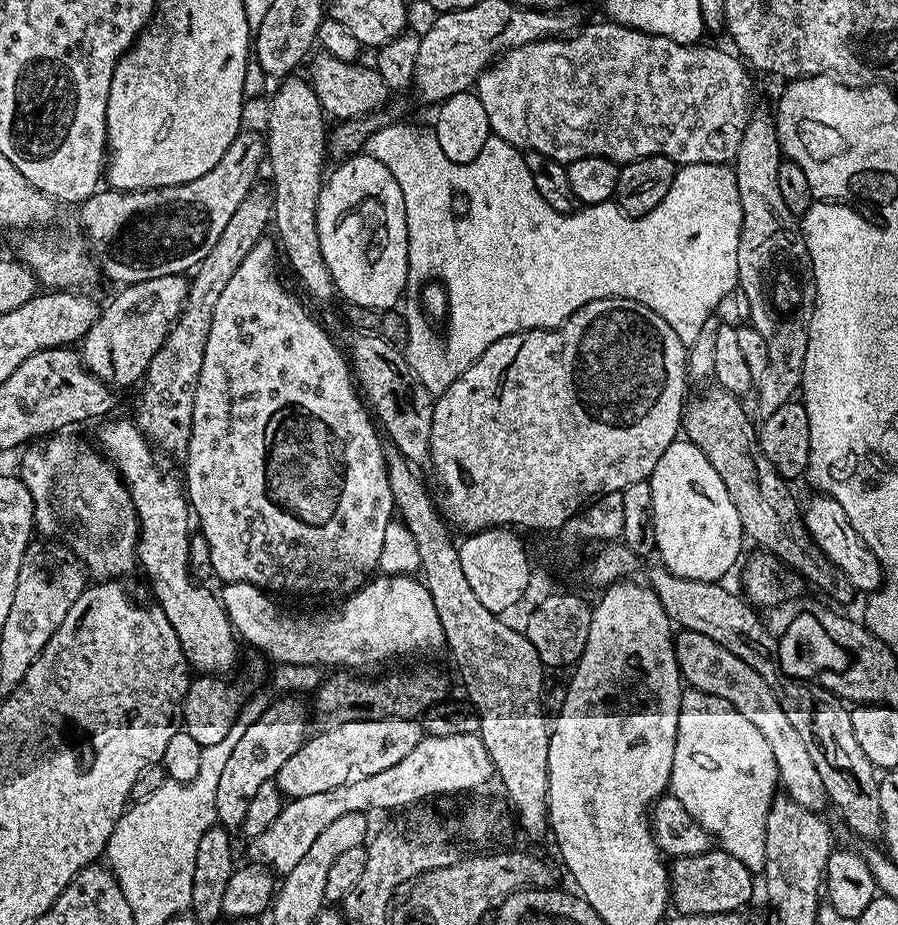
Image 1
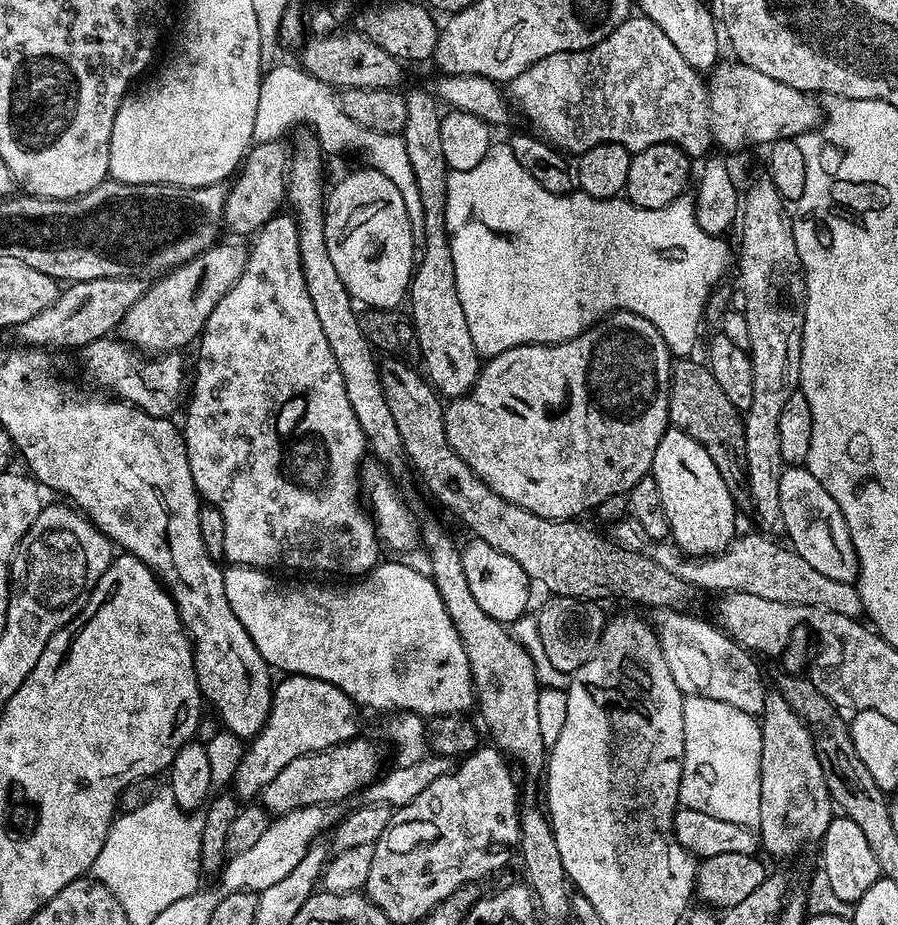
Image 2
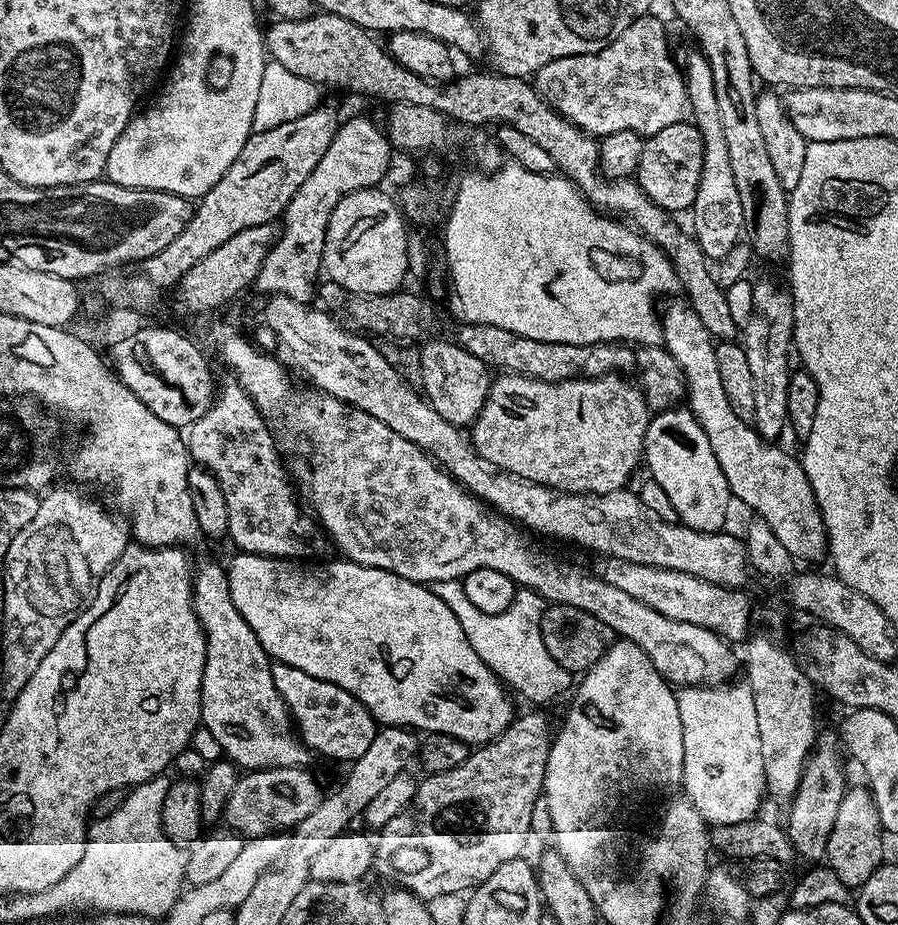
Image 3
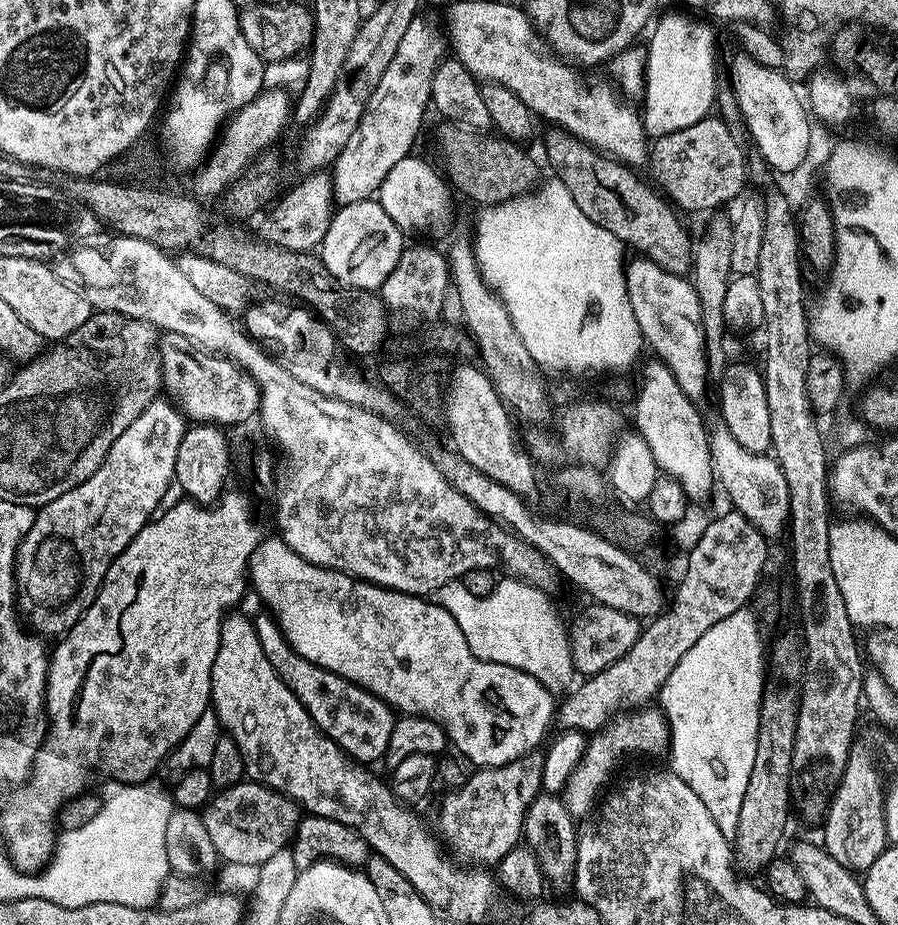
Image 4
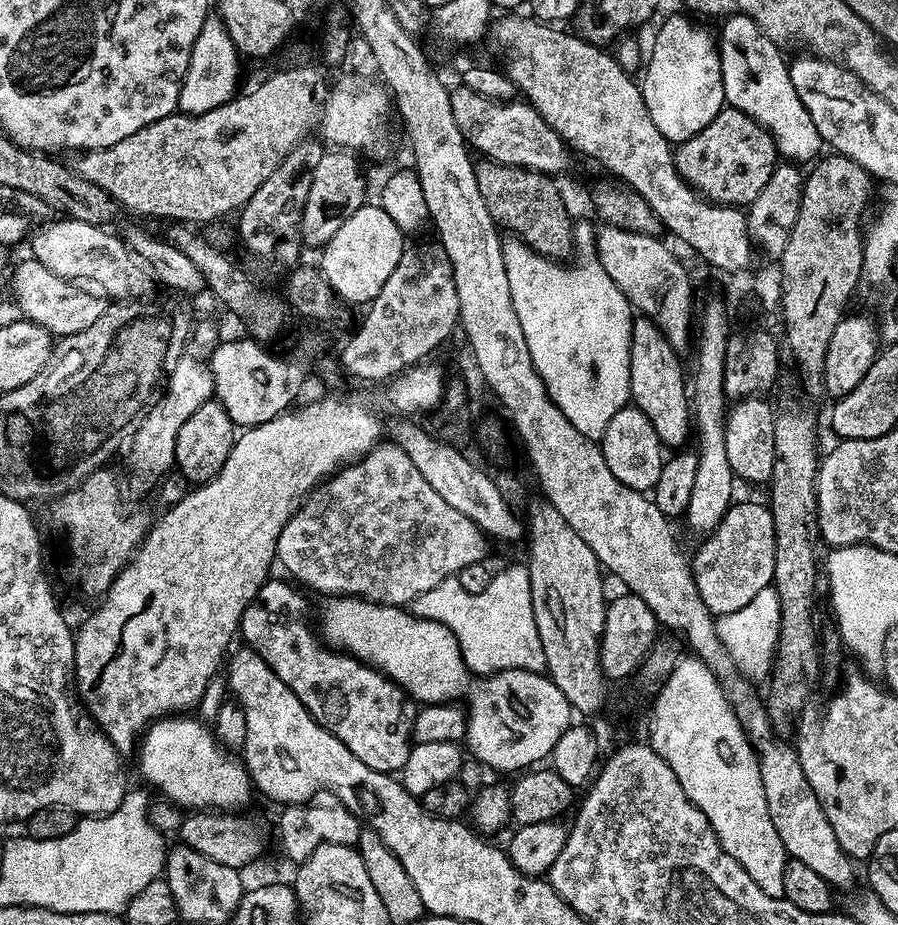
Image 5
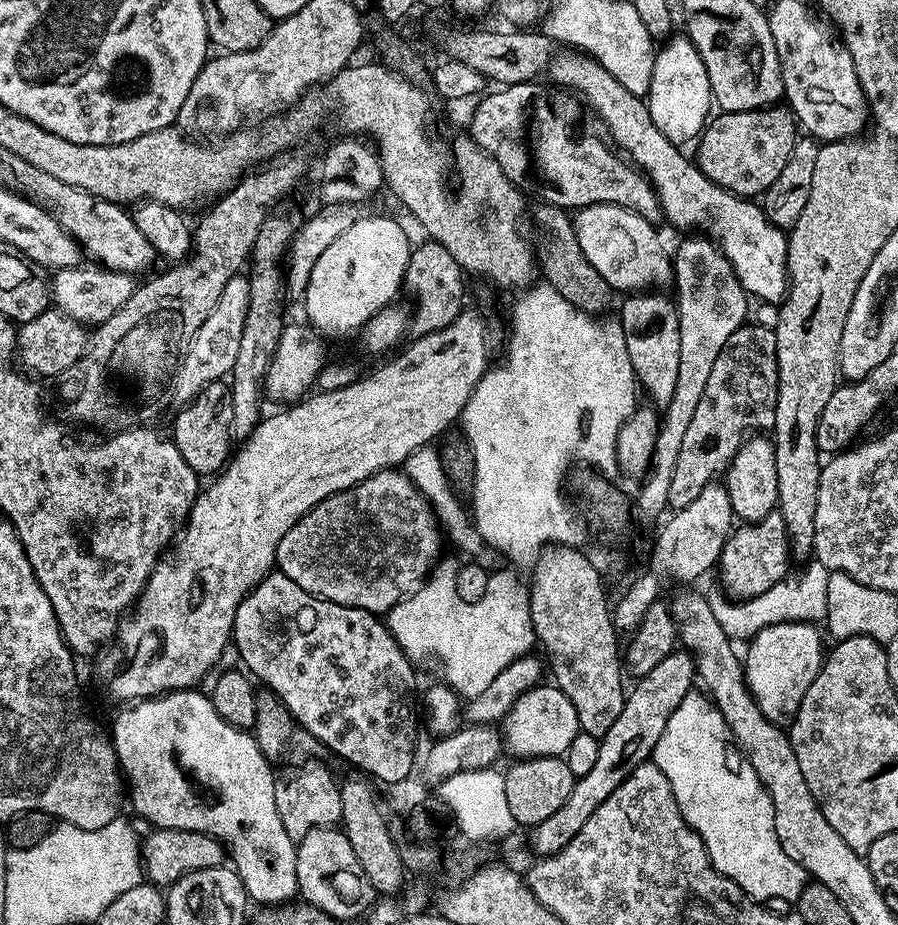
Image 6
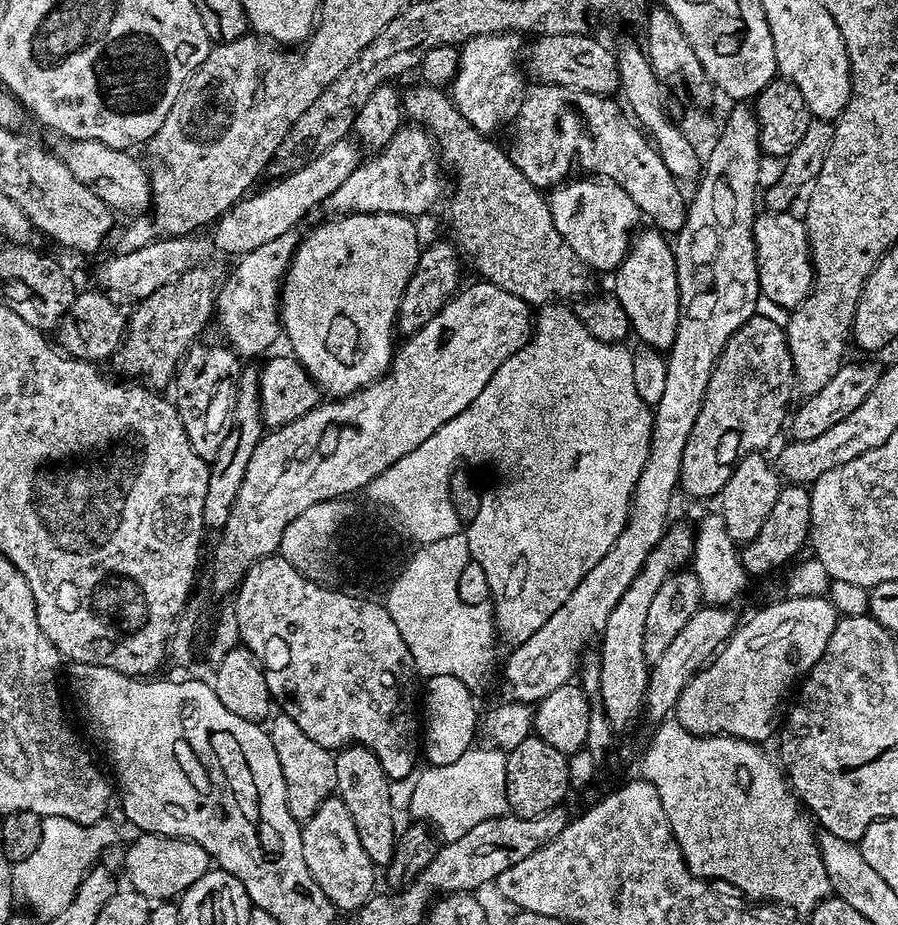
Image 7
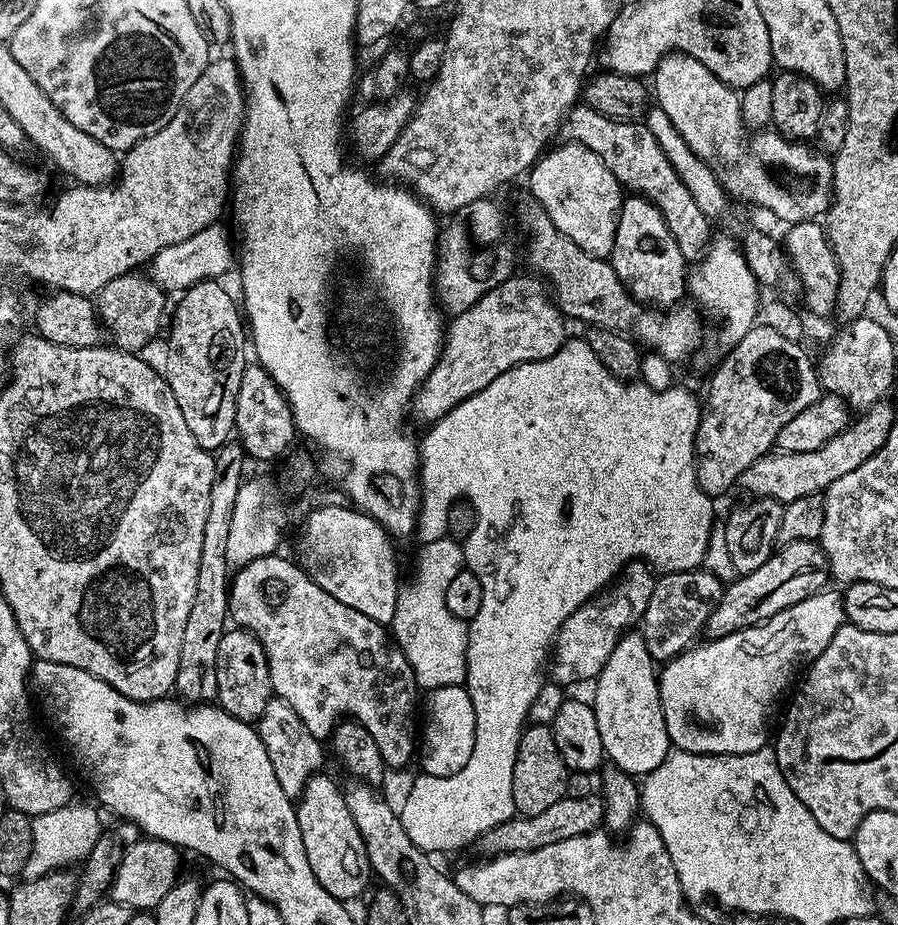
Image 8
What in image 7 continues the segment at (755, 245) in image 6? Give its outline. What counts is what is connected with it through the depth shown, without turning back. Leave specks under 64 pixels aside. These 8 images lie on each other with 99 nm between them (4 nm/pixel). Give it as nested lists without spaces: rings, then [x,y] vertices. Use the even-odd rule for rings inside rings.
[[[764,210],[756,217],[756,265],[760,294],[780,308],[797,308],[812,293],[812,252],[808,249],[808,227],[791,211]]]

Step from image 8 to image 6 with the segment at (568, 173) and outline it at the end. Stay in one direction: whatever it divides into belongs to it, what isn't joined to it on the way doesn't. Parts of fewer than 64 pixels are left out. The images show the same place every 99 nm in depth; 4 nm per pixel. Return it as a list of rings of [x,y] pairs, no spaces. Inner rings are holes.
[[[591,204],[572,216],[578,246],[586,254],[586,262],[606,278],[606,282],[620,294],[635,294],[641,290],[664,290],[674,280],[673,257],[664,253],[657,225],[646,222],[634,210],[613,204]]]

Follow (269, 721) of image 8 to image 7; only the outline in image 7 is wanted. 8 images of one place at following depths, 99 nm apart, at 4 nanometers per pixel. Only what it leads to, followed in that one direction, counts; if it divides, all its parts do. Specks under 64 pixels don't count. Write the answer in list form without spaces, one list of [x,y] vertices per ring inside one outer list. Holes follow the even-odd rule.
[[[277,713],[271,719],[270,725],[268,733],[286,783],[286,804],[295,820],[306,821],[316,812],[321,802],[335,793],[337,786],[335,755],[329,749],[318,746],[313,739],[307,738],[298,724],[284,713]]]

